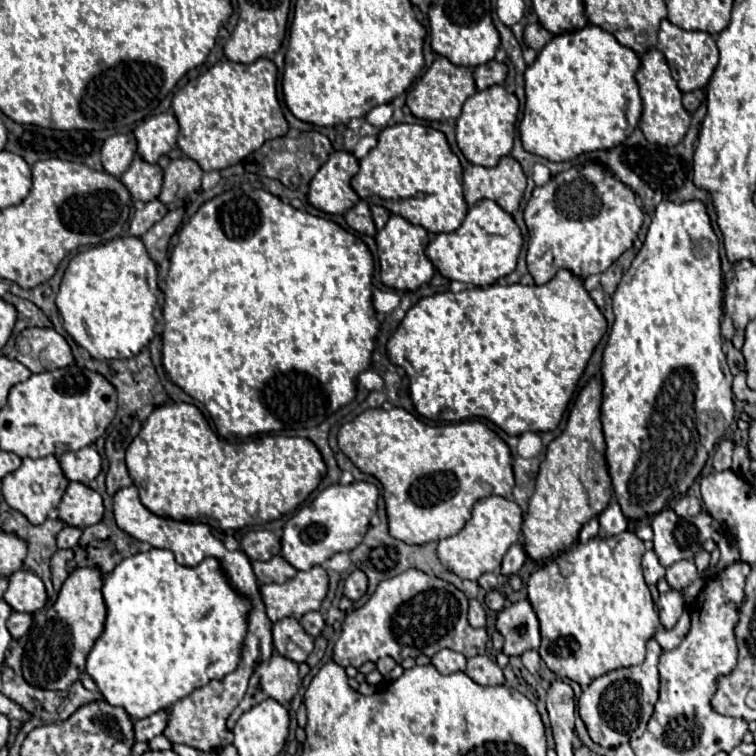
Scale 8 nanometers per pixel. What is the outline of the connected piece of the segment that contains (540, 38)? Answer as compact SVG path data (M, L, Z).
M540 23L528 25L528 27L524 29L524 41L526 41L526 45L532 47L532 49L536 49L536 51L540 51L550 39L552 39L552 33L546 31Z

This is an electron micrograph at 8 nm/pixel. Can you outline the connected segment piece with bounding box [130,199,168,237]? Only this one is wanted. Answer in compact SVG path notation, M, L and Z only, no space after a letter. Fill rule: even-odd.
M158 199L146 203L142 209L138 209L130 221L130 233L134 237L142 237L154 223L158 223L168 213L168 207L160 203Z

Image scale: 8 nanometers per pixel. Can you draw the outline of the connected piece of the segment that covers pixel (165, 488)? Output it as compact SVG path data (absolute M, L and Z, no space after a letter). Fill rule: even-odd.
M189 403L156 407L144 421L142 431L130 443L126 465L140 491L142 503L152 513L176 521L200 521L214 529L244 529L276 521L304 503L326 475L322 453L310 439L271 433L240 445L230 445L210 429L202 411Z

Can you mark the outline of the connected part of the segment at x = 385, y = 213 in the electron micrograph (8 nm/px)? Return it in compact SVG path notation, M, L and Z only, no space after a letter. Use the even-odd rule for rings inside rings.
M372 205L370 211L372 211L372 219L376 223L376 229L382 229L386 225L388 217L390 217L390 211L384 209L384 207L378 207L378 205Z

